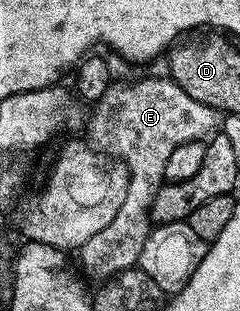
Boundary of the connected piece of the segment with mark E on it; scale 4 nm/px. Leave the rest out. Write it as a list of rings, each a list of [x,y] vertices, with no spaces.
[[[163,77],[140,78],[137,82],[113,81],[112,85],[106,88],[103,96],[91,107],[92,115],[89,118],[87,115],[86,118],[87,141],[97,151],[123,162],[125,168],[128,169],[126,198],[122,200],[114,220],[110,220],[110,224],[106,224],[106,228],[102,228],[98,236],[90,236],[90,240],[86,240],[86,244],[82,244],[78,251],[78,257],[85,272],[90,277],[98,279],[98,282],[110,279],[124,270],[133,269],[139,263],[142,244],[146,244],[148,232],[154,225],[150,211],[154,196],[160,191],[165,181],[164,169],[167,160],[176,148],[188,141],[207,139],[218,126],[218,112],[214,108],[194,100],[194,96],[186,96],[186,92],[182,92],[182,88],[178,88],[178,84],[172,81],[171,77]]]

